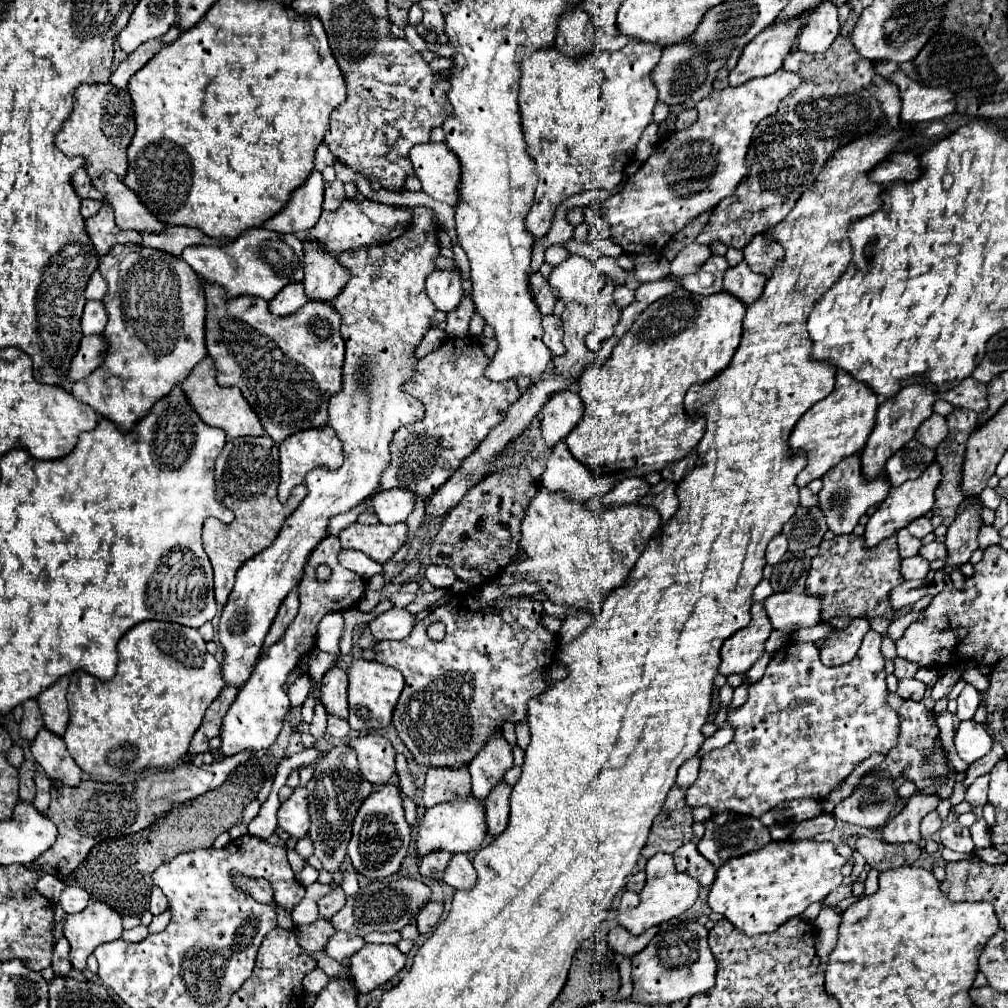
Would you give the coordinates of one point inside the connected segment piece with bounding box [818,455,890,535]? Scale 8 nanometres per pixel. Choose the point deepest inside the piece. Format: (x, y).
(846, 495)

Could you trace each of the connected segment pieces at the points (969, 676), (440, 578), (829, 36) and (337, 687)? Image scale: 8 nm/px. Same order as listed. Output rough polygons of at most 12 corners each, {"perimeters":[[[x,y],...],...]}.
{"perimeters":[[[966,667],[962,679],[986,693],[988,679],[976,667]],[[428,565],[424,577],[436,587],[450,587],[454,571],[442,565]],[[822,1],[808,15],[798,49],[822,53],[840,33],[838,7]],[[332,667],[322,677],[328,713],[348,717],[348,673]]]}

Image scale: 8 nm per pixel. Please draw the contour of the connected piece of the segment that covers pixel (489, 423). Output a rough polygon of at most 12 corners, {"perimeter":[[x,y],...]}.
{"perimeter":[[474,337],[418,361],[380,489],[424,499],[520,397]]}

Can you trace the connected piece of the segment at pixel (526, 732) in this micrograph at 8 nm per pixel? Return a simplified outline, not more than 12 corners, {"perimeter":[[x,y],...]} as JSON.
{"perimeter":[[528,721],[516,723],[518,745],[524,749],[530,739]]}

